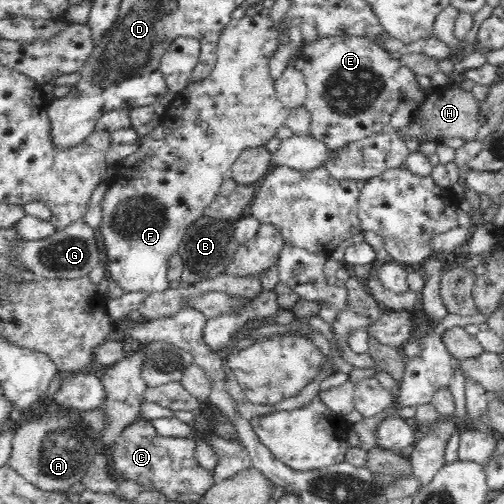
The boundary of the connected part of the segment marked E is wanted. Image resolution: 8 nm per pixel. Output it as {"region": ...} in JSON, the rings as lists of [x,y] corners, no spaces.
{"region":[[[362,37],[320,38],[304,46],[301,54],[294,59],[294,67],[305,78],[307,97],[303,107],[310,115],[309,135],[333,151],[361,138],[368,138],[389,127],[392,114],[402,100],[413,100],[417,106],[425,99],[428,90],[418,85],[413,70],[402,66],[398,59],[390,57],[390,52],[379,42],[368,42]]]}

